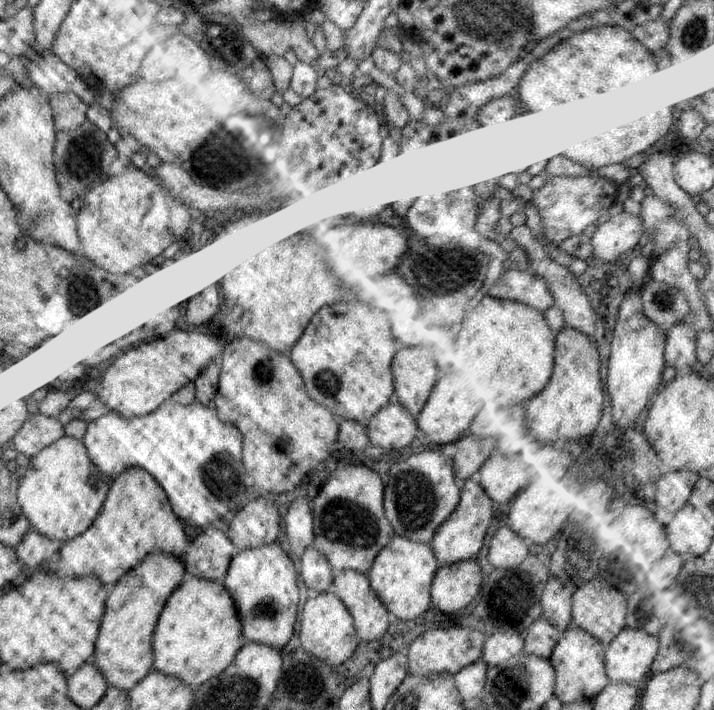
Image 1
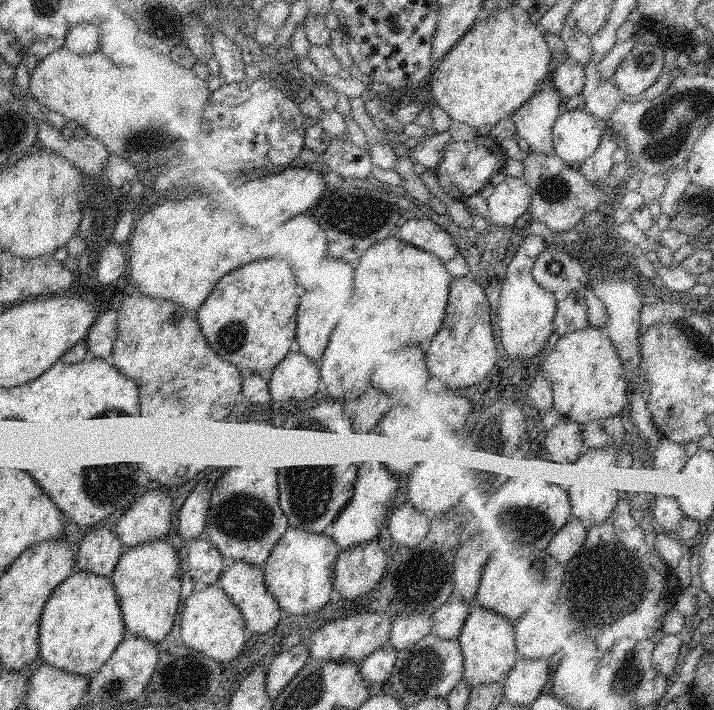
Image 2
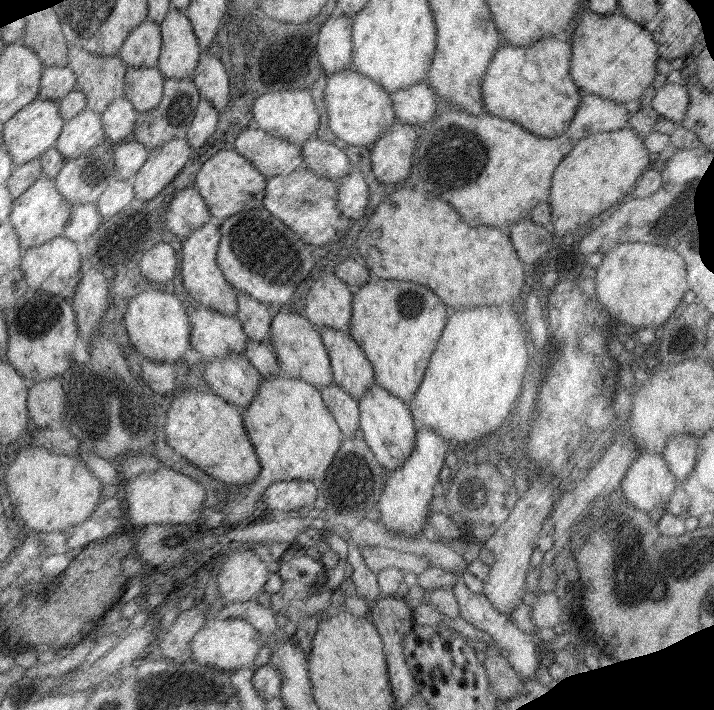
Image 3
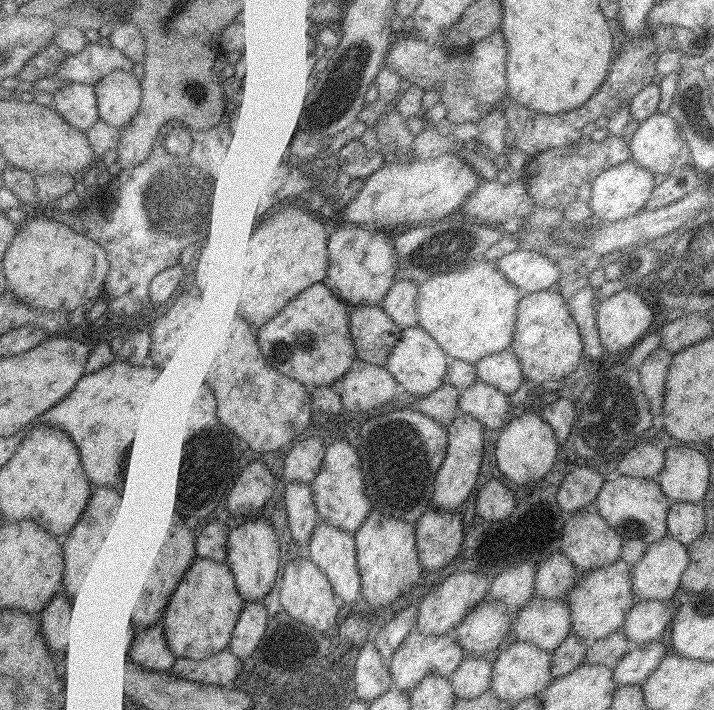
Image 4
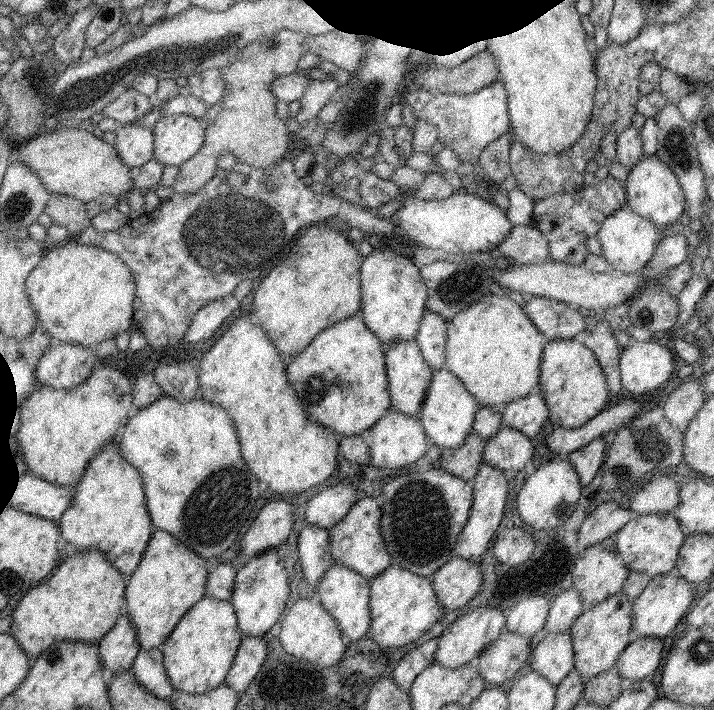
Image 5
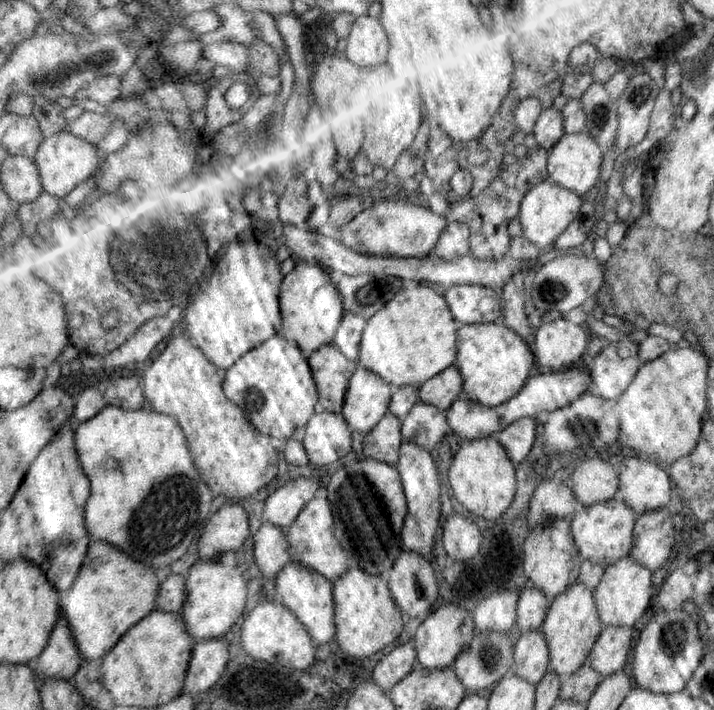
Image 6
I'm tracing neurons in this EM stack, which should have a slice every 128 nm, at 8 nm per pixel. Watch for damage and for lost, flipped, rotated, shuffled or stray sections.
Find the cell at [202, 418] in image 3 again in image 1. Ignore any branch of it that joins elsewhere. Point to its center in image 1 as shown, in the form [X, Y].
[570, 406]

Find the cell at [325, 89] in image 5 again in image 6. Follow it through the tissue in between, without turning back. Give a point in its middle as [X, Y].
[219, 116]

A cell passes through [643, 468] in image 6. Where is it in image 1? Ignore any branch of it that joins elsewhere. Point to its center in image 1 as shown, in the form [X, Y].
[690, 530]

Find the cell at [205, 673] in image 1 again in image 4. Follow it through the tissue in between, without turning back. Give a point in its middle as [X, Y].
[201, 616]

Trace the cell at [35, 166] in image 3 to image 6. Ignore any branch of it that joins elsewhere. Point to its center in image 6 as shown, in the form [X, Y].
[580, 686]

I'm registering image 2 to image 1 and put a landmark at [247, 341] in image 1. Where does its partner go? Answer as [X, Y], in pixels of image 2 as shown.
[151, 308]

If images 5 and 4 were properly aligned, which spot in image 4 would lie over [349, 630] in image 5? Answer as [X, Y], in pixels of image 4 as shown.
[340, 585]

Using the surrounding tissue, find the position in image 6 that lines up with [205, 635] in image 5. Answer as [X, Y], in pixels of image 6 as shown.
[148, 652]

